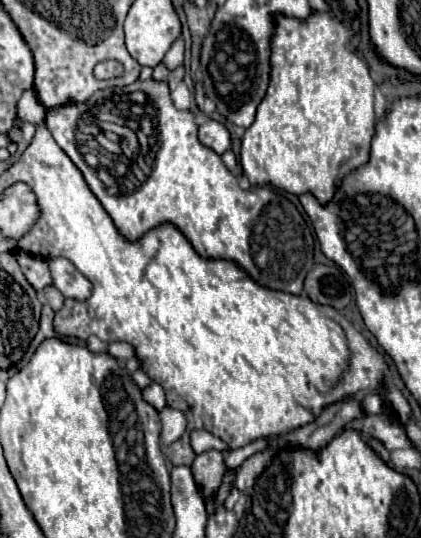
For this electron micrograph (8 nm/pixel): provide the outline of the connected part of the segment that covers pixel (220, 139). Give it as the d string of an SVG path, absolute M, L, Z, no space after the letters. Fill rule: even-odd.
M209 120L203 126L199 126L199 140L211 150L215 150L219 156L231 148L229 130L221 122L215 122L215 120Z

